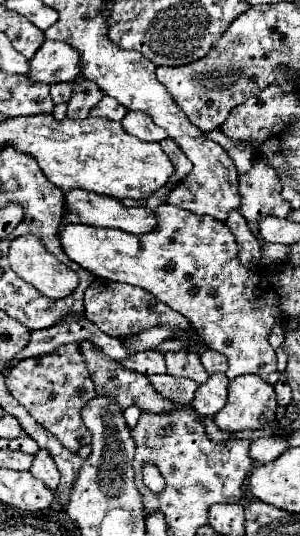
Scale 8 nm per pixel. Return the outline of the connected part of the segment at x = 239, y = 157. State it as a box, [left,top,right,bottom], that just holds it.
[204,131,254,173]

